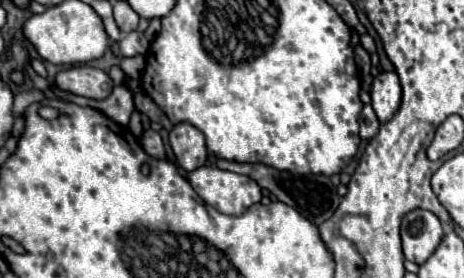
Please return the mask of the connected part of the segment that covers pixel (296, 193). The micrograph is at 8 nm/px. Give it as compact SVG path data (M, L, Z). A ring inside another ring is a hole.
M219 160L217 166L223 168L223 170L231 170L231 172L237 172L237 174L251 176L261 188L275 194L279 202L283 202L287 206L293 206L303 218L307 218L315 226L329 220L333 216L335 208L339 206L339 200L341 200L335 186L331 184L331 180L327 176L295 176L295 174L275 170L275 168L265 166L265 164L239 164L239 162L229 162L229 160Z

